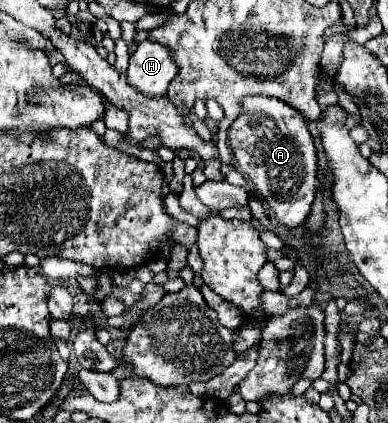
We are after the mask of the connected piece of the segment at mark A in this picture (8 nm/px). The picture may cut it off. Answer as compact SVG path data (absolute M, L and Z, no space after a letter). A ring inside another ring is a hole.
M252 96L240 102L240 114L228 132L228 144L234 152L236 170L260 190L260 200L274 210L280 224L300 226L310 214L318 178L316 148L306 120L280 98Z

